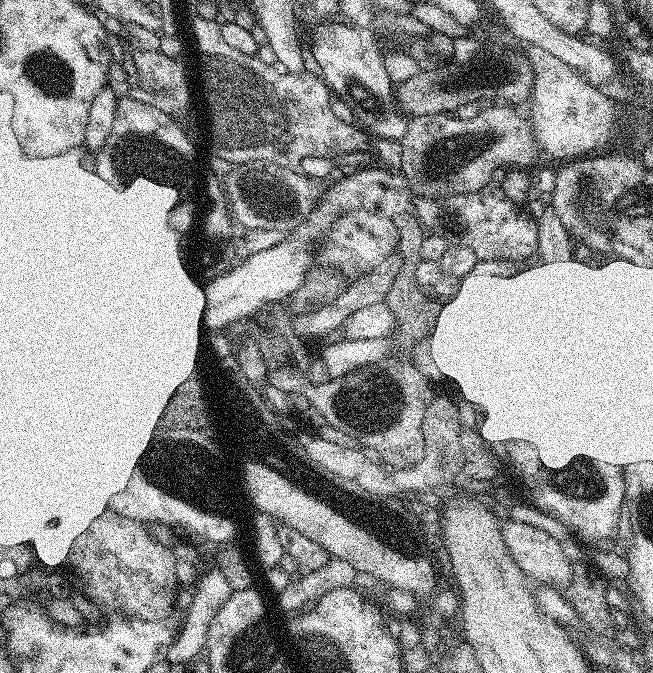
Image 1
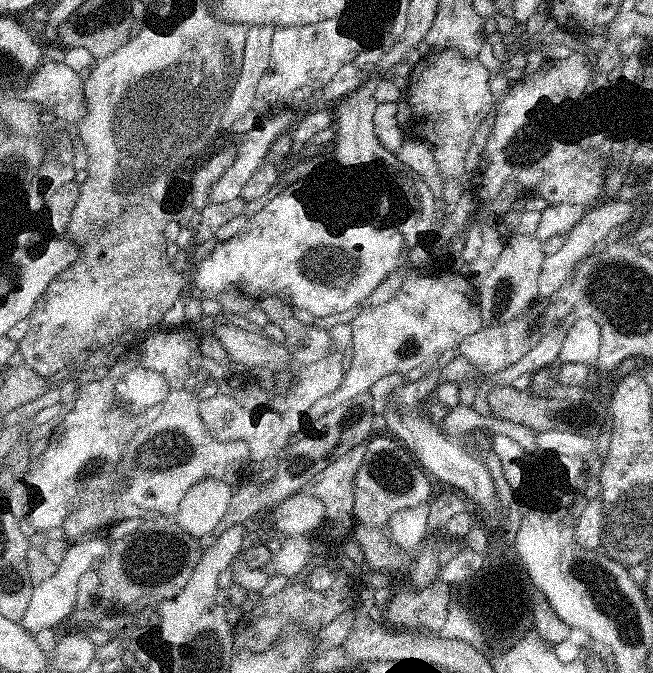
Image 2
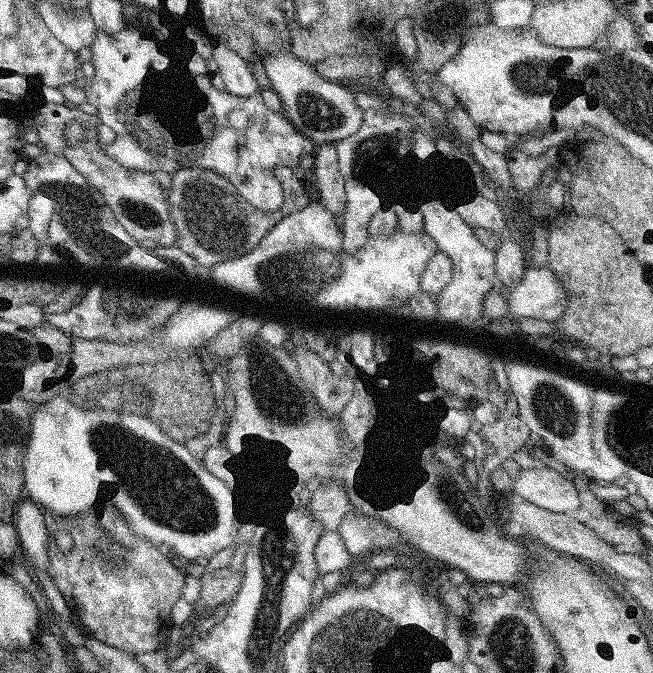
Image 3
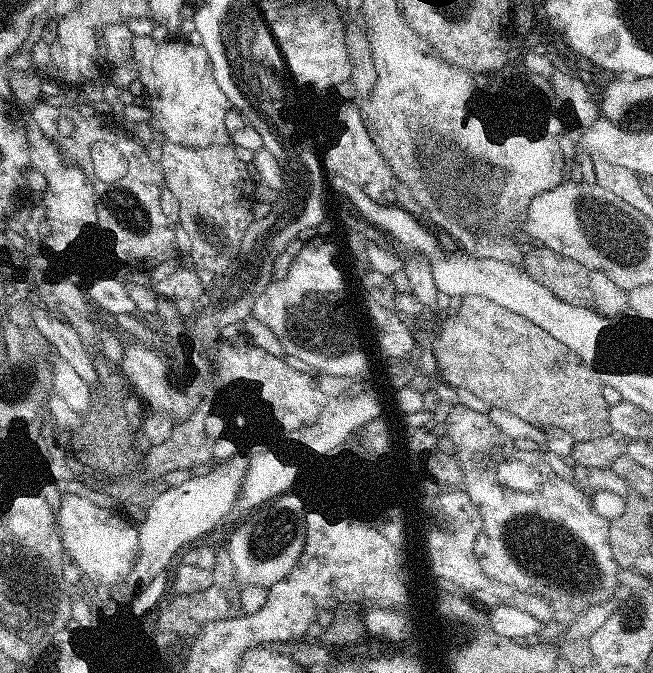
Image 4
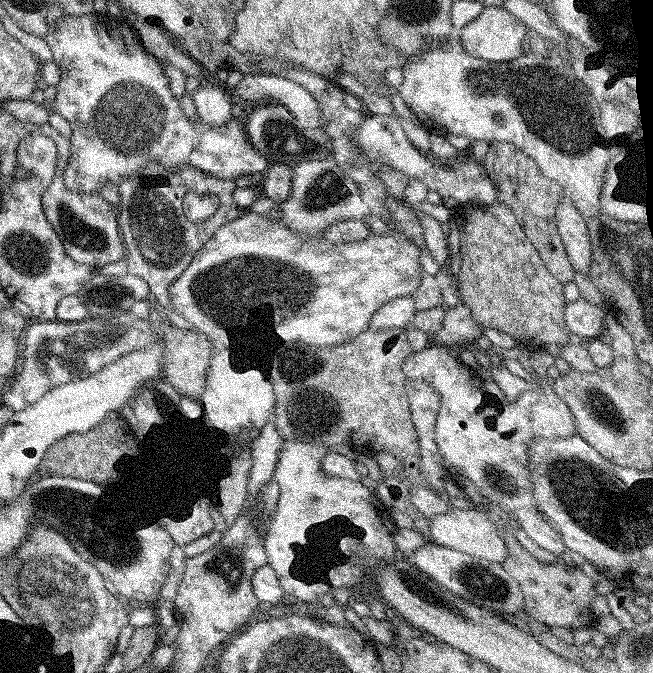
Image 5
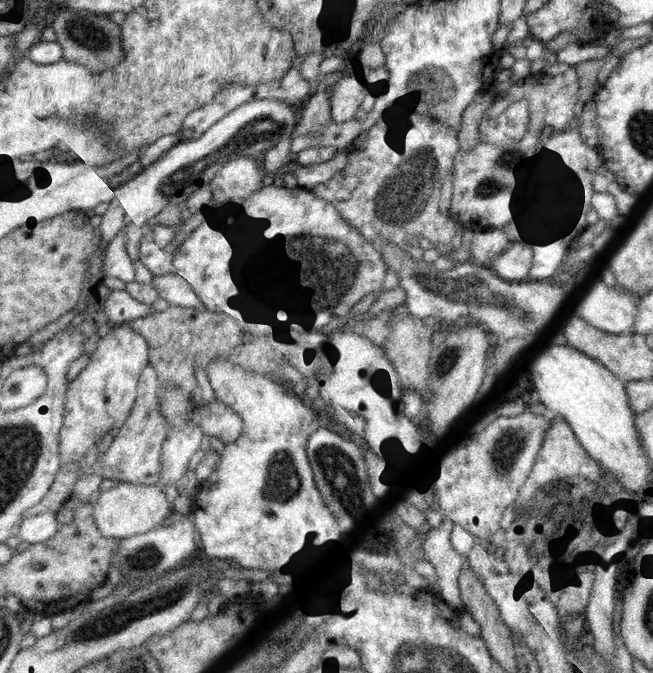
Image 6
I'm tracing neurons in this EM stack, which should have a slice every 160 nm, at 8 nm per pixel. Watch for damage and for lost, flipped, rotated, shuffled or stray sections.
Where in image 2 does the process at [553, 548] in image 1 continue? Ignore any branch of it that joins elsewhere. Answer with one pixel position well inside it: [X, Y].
[206, 505]

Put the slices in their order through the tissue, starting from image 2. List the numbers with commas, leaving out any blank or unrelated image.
2, 4, 6, 5, 3, 1

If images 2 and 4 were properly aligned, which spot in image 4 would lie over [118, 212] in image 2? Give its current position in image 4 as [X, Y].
[505, 281]

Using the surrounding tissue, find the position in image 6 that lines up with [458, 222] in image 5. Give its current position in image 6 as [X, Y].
[74, 230]

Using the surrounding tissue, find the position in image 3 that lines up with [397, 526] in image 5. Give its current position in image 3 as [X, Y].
[480, 473]

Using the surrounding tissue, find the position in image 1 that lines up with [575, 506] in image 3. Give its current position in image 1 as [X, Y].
[559, 565]

